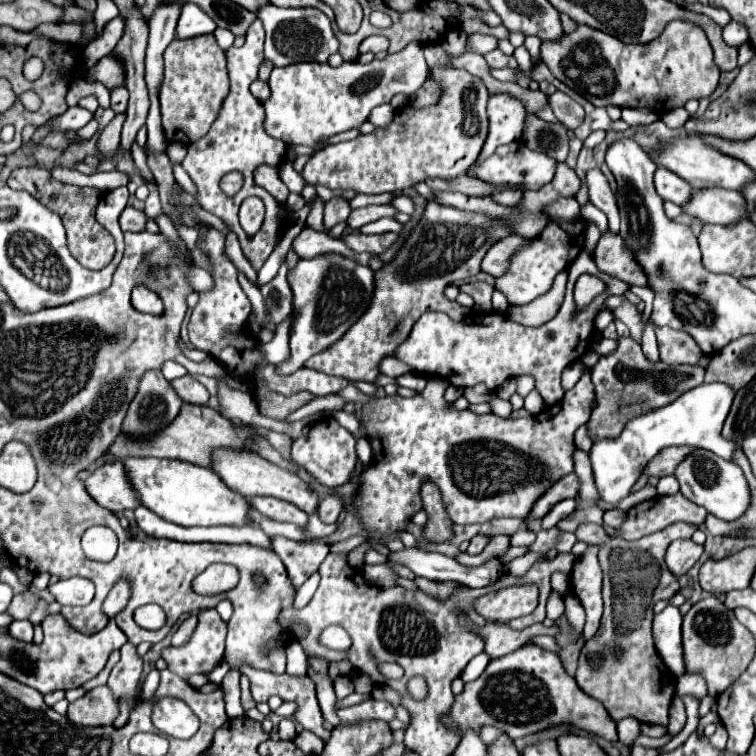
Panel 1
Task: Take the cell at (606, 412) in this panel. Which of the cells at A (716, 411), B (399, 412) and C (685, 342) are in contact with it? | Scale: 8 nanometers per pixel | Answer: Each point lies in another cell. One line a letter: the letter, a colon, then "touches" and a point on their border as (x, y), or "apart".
A: touches (648, 411)
B: touches (593, 384)
C: touches (676, 364)

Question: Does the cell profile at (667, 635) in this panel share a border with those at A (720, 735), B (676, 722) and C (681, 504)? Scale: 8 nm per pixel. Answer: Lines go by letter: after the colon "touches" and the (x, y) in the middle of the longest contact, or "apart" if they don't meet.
A: apart
B: apart
C: apart

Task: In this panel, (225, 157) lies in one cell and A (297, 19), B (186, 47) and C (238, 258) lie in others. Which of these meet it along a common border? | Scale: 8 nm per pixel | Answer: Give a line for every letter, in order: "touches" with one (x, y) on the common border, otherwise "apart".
A: touches (264, 36)
B: touches (222, 101)
C: touches (242, 249)

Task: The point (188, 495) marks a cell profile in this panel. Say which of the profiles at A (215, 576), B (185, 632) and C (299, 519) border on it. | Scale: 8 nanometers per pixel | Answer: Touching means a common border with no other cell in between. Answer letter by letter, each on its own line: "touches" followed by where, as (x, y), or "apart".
A: apart
B: apart
C: touches (249, 503)

